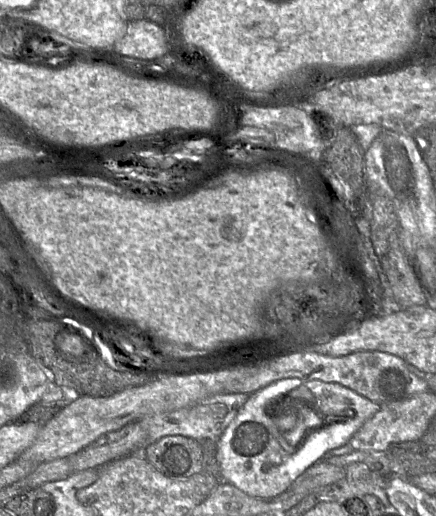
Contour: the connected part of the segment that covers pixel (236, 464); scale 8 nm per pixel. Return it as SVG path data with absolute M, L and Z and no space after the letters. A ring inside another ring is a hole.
M287 378L273 382L249 395L247 402L218 438L218 462L220 465L221 482L230 483L251 497L274 498L285 492L309 467L323 460L324 455L328 451L347 444L351 437L379 409L380 404L339 383L301 380L298 378ZM303 403L306 403L316 413L320 413L321 419L331 425L324 430L314 433L298 451L293 451L287 447L284 433L296 426L297 413L299 412L298 406Z

